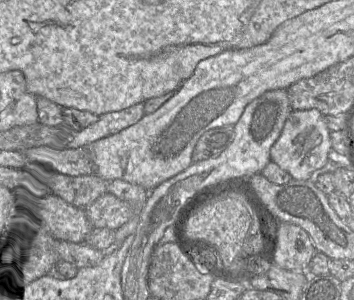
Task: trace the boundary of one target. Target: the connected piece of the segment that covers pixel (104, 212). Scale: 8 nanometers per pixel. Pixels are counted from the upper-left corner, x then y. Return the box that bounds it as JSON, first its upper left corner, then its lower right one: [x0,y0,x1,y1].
[84,193,134,230]

